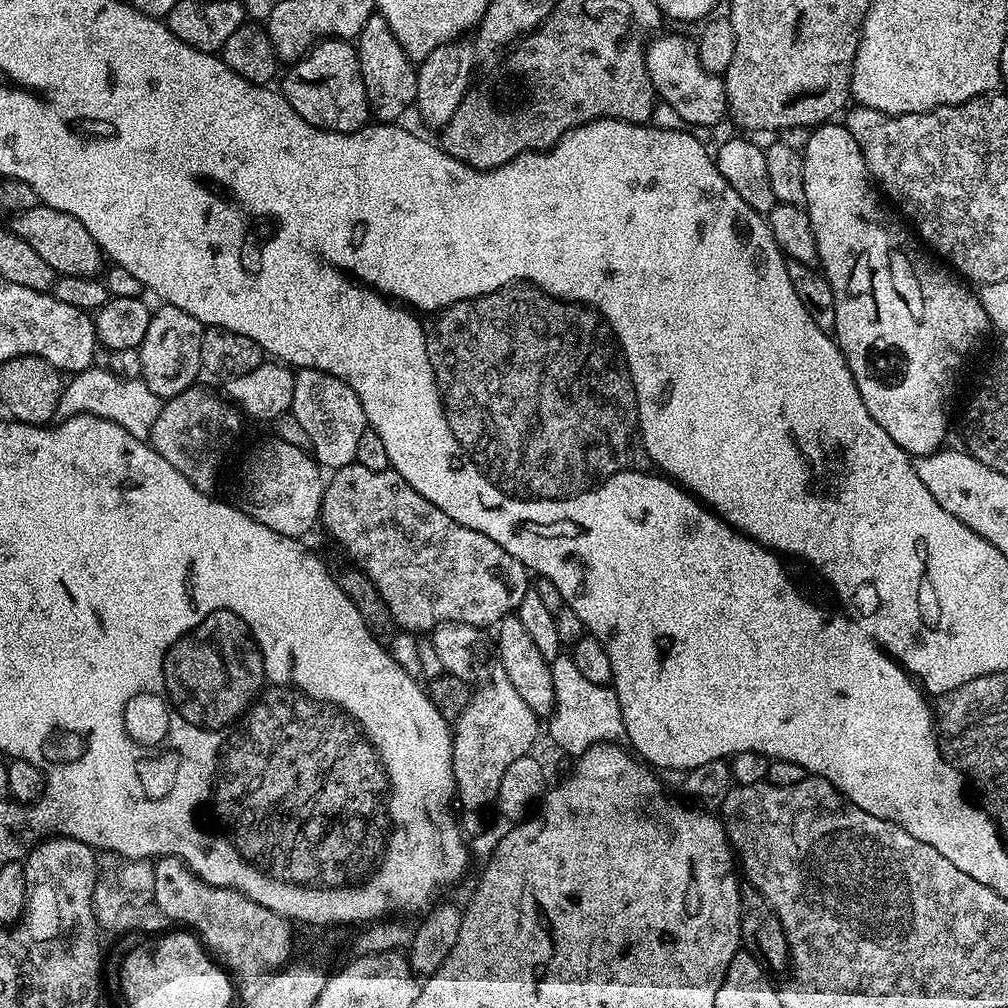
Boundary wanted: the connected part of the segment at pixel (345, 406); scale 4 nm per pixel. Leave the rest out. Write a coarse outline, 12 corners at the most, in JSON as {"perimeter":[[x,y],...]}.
{"perimeter":[[295,373],[291,413],[324,470],[356,463],[368,419],[346,382]]}

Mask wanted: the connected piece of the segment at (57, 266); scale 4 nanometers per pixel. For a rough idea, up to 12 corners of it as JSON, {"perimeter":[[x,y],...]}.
{"perimeter":[[40,202],[14,230],[59,275],[105,267],[78,218]]}

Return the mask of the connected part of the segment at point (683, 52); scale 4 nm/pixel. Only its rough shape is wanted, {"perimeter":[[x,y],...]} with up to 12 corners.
{"perimeter":[[684,36],[644,49],[652,87],[688,126],[728,116],[723,79]]}

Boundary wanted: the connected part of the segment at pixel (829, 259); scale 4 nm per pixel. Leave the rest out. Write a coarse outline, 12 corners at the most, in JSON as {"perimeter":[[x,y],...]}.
{"perimeter":[[805,140],[803,207],[870,418],[941,451],[989,331],[880,205],[858,142]]}

